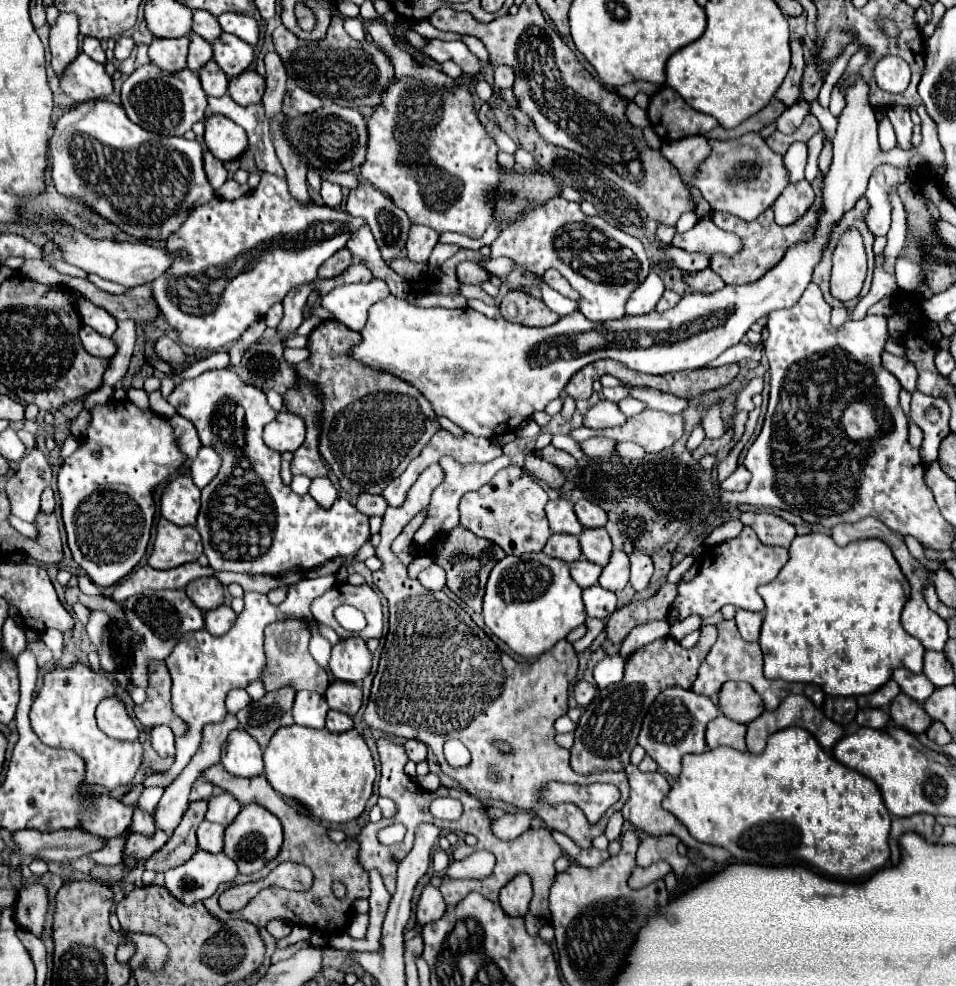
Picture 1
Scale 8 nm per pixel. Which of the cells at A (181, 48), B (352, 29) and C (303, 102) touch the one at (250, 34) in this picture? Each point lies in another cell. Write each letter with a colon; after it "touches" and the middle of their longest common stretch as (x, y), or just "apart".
A: apart
B: apart
C: apart

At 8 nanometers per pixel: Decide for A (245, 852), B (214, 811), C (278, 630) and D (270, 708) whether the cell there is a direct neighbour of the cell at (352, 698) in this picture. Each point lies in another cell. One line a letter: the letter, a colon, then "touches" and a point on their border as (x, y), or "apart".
A: apart
B: apart
C: touches (327, 687)
D: apart

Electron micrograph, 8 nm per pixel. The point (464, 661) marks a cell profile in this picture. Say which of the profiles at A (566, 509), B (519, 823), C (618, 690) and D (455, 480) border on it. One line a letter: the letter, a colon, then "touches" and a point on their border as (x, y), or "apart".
A: apart
B: touches (499, 838)
C: touches (590, 773)
D: touches (438, 485)

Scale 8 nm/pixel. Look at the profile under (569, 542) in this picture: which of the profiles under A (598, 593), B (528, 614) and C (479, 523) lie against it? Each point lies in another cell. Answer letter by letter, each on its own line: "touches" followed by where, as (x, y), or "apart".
A: apart
B: touches (555, 557)
C: touches (546, 541)

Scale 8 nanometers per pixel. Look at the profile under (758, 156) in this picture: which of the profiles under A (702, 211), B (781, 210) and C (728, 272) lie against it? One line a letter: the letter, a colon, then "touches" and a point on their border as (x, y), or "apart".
A: touches (703, 196)
B: touches (779, 195)
C: touches (740, 217)

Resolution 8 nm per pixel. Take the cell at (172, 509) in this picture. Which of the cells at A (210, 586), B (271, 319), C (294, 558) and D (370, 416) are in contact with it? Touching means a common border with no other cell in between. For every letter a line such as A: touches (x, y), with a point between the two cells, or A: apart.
A: apart
B: apart
C: touches (199, 508)
D: apart

